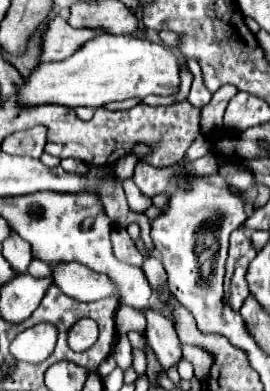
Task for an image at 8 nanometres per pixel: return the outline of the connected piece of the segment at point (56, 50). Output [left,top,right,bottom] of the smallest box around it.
[40,16,98,62]

